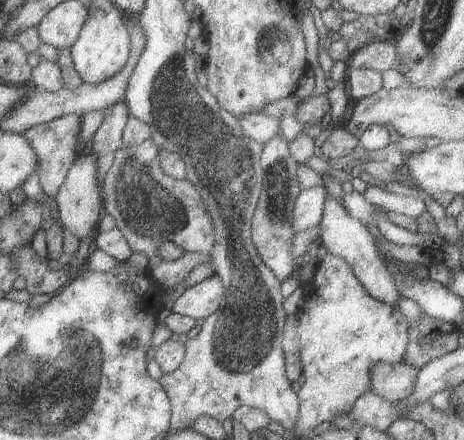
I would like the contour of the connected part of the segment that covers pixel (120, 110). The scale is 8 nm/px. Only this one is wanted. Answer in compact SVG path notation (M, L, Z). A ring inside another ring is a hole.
M123 99L119 104L109 108L104 125L96 134L93 152L97 159L102 188L110 170L116 166L117 153L126 144L125 133L131 118L131 106Z

